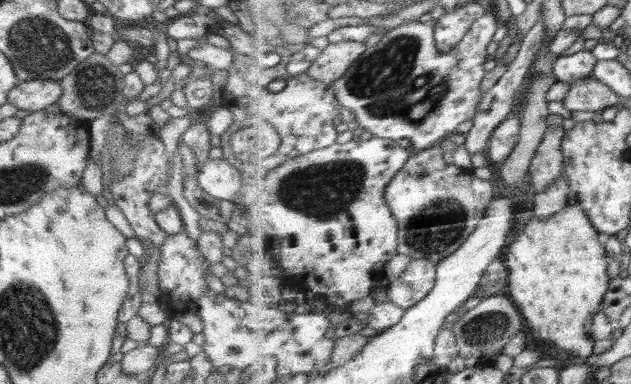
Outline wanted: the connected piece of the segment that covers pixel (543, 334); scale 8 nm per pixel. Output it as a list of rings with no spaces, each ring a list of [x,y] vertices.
[[[579,203],[573,206],[566,207],[560,213],[553,215],[550,219],[540,219],[536,217],[529,224],[528,227],[518,234],[516,240],[509,246],[509,252],[504,256],[504,263],[510,269],[510,295],[513,301],[520,307],[521,312],[525,316],[526,322],[532,334],[536,337],[543,338],[546,341],[551,341],[556,347],[564,349],[572,357],[589,358],[595,353],[595,345],[597,342],[594,337],[594,319],[598,313],[603,309],[604,300],[607,299],[608,287],[610,287],[610,275],[608,275],[608,267],[610,267],[611,259],[608,257],[608,251],[604,245],[600,243],[600,230],[594,225],[591,217],[587,214],[587,210]]]

